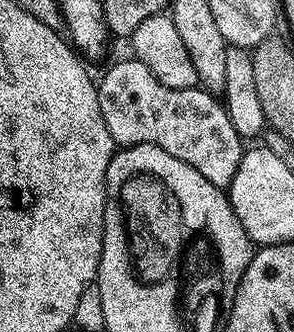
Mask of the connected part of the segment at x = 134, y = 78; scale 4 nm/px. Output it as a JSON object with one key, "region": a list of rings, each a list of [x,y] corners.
{"region":[[[136,59],[117,61],[97,85],[97,98],[103,119],[118,146],[155,143],[191,163],[199,175],[211,179],[211,183],[227,187],[235,179],[235,171],[241,162],[243,138],[231,127],[224,104],[212,93],[196,89],[172,89],[163,87],[147,67]]]}

